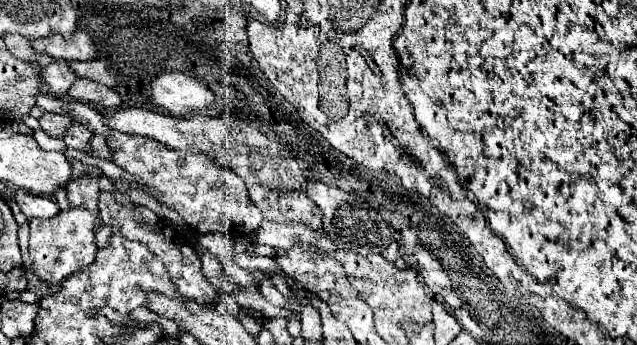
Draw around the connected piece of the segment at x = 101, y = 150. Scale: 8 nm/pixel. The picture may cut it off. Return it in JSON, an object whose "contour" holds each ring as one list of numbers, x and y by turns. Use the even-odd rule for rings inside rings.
{"contour":[[94,136,92,138,92,154,98,156,98,158,104,158,104,160,112,160,112,156,108,156,108,144,104,140,104,136]]}

